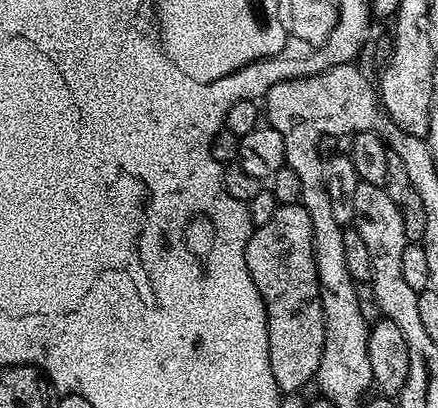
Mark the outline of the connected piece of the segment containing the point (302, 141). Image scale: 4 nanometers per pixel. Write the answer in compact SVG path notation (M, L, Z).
M358 65L334 66L328 70L322 70L319 74L312 74L305 78L286 78L273 88L269 88L265 95L266 125L281 132L281 138L285 141L285 160L289 168L297 173L300 181L303 178L321 178L324 176L324 155L319 150L319 141L326 134L347 134L361 130L375 130L377 126L384 126L387 115L381 112L381 103L376 87L358 70Z

